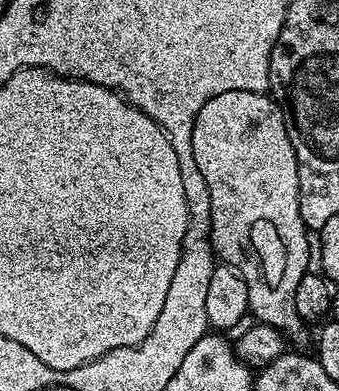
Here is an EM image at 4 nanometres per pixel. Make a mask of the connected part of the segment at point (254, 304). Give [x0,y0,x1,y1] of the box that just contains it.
[191,92,309,348]

